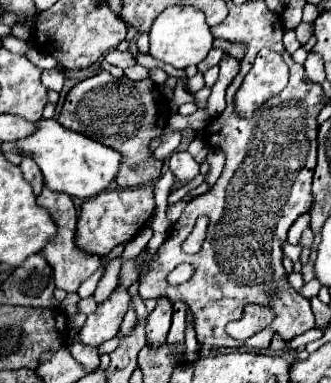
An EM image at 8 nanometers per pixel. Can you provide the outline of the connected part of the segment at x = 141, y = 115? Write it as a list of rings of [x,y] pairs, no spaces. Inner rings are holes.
[[[108,71],[80,81],[66,97],[58,123],[66,129],[78,131],[106,147],[112,147],[122,155],[116,183],[120,187],[138,187],[156,181],[162,171],[162,161],[156,161],[150,151],[152,139],[160,137],[170,117],[170,107],[164,107],[164,95],[152,79],[130,81],[126,77],[114,77]]]

